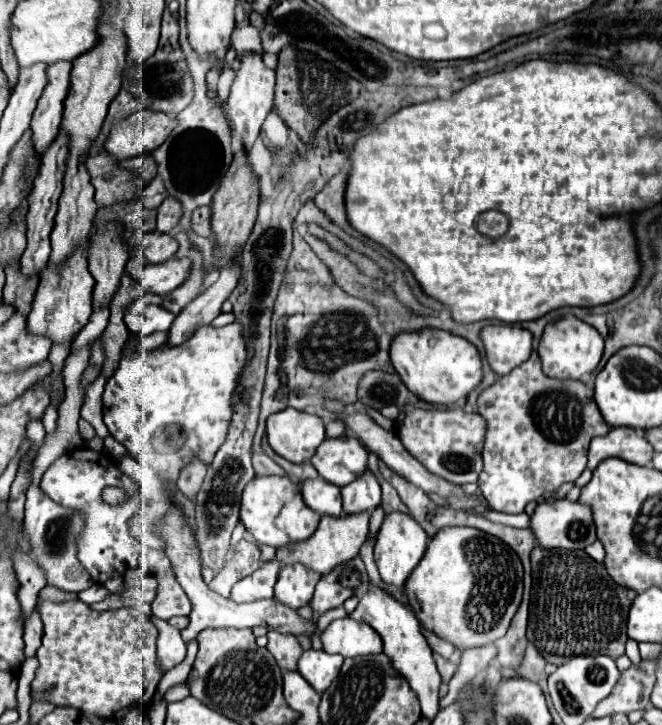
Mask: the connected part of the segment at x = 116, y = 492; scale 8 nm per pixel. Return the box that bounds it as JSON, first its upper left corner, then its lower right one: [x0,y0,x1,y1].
[103,486,125,504]

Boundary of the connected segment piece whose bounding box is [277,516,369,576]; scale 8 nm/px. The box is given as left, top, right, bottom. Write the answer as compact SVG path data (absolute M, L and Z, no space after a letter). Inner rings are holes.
M323 516L319 522L319 528L311 536L311 540L303 540L301 544L289 544L285 548L277 550L277 560L287 564L303 564L311 568L313 572L325 576L329 574L337 564L345 564L359 556L361 546L367 540L367 528L369 528L369 516L341 516L341 520L329 520L329 516Z

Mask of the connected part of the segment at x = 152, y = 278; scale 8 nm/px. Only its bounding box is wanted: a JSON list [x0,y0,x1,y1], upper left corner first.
[131,258,191,296]

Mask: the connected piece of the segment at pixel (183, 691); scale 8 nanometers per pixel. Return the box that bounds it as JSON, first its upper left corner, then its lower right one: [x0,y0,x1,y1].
[165,682,189,702]

